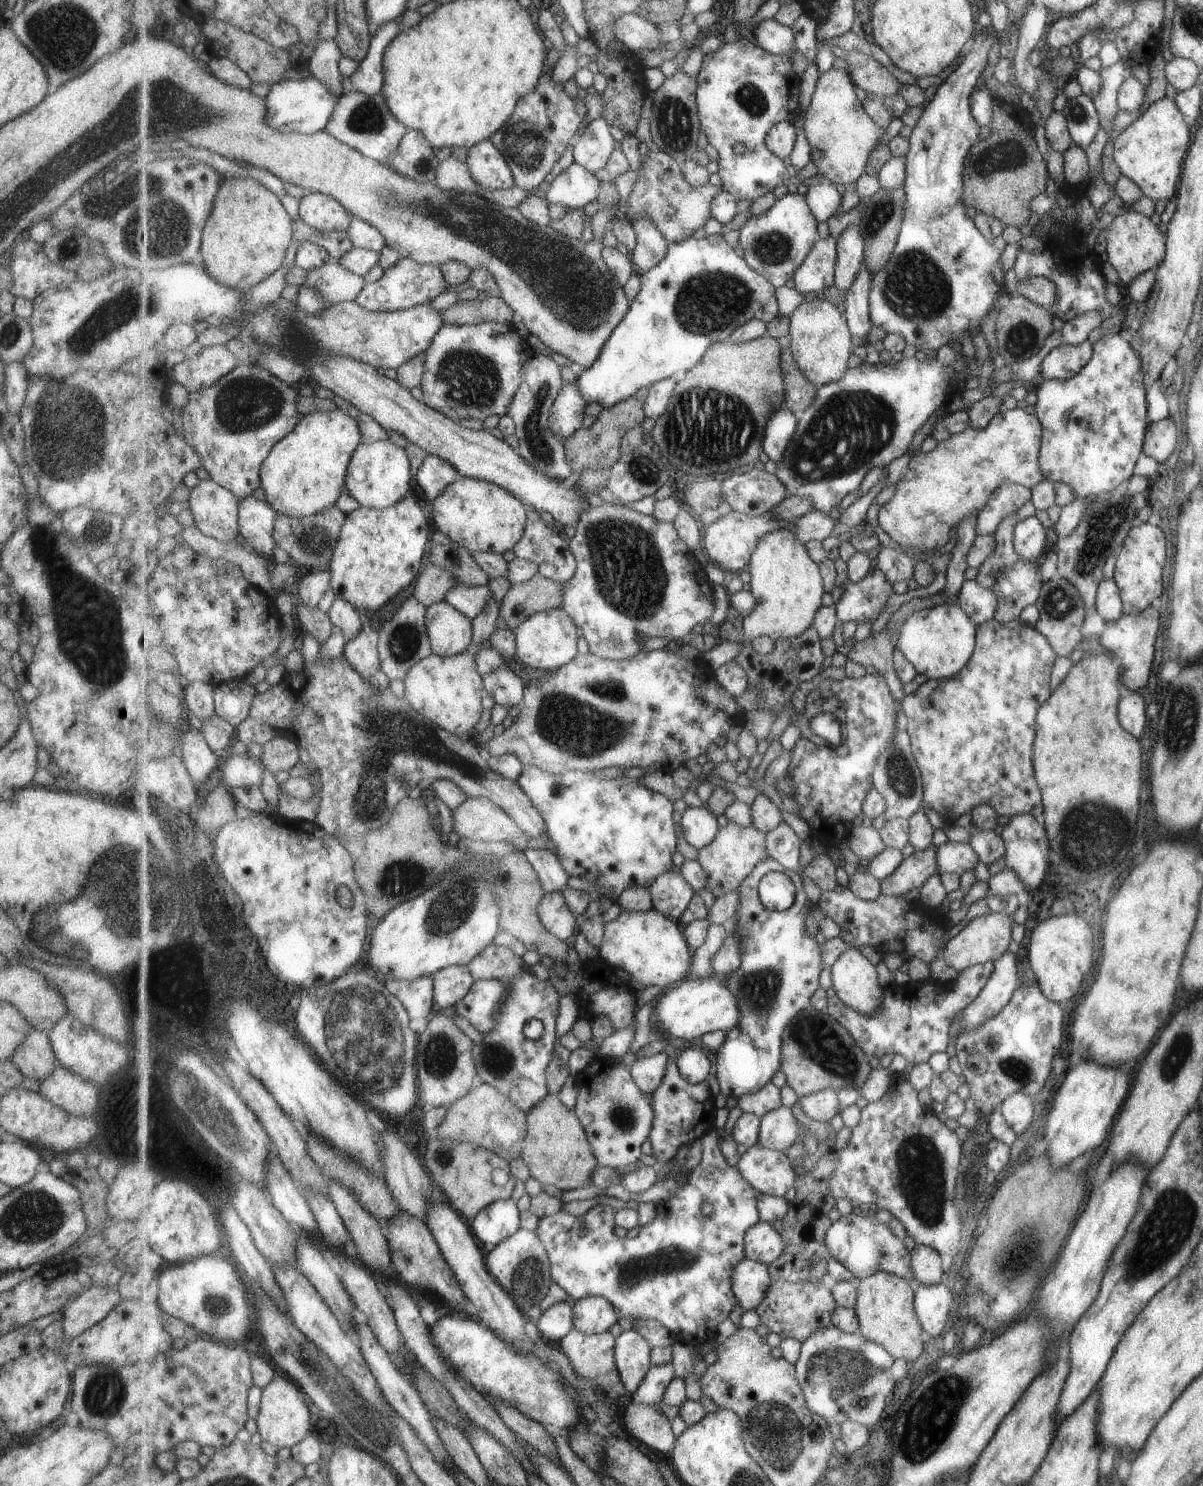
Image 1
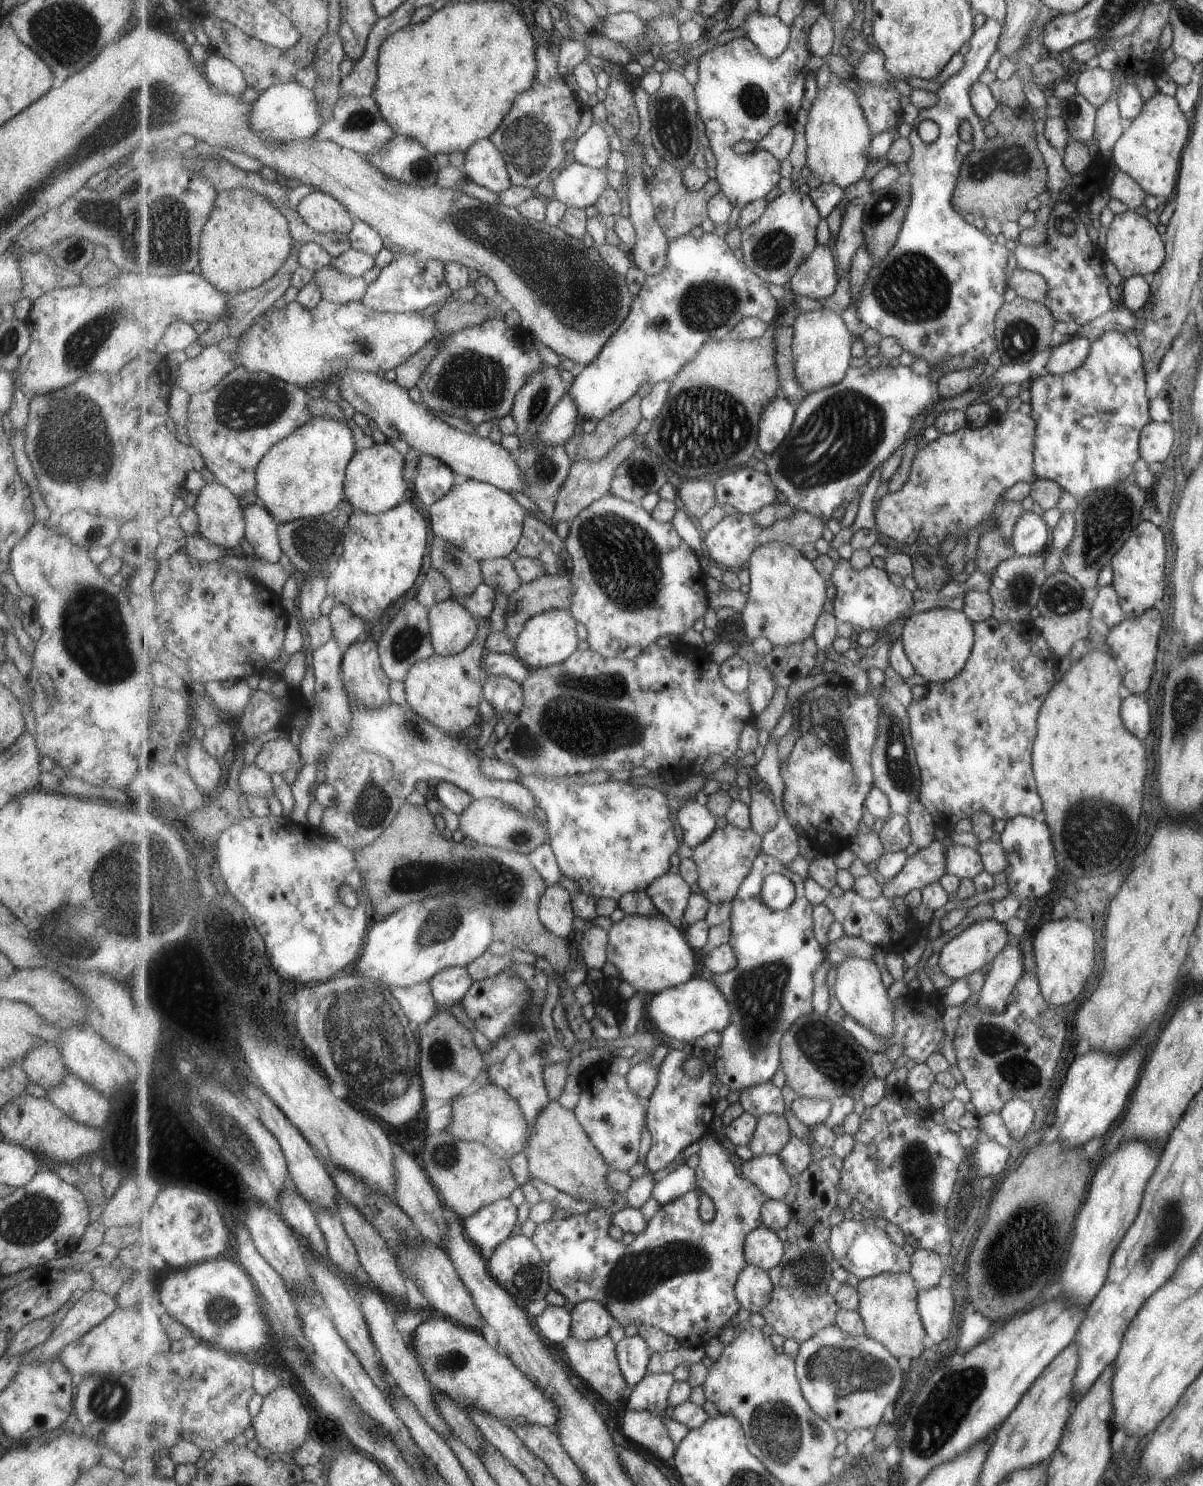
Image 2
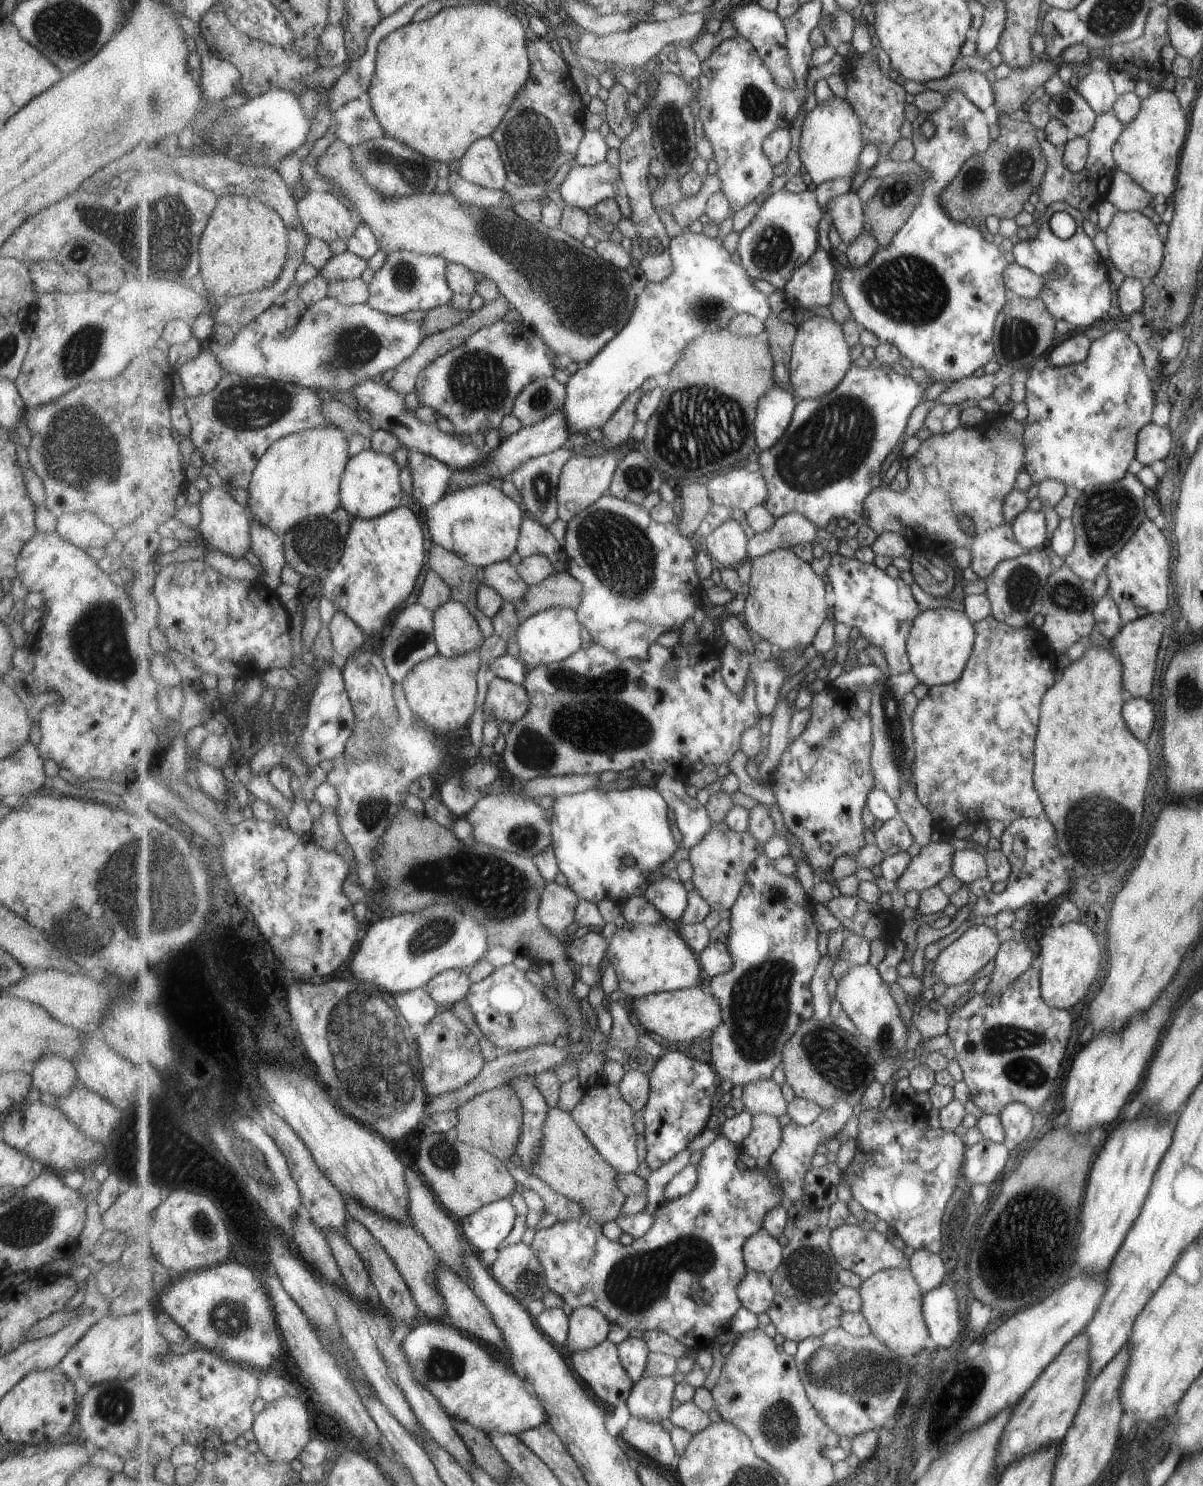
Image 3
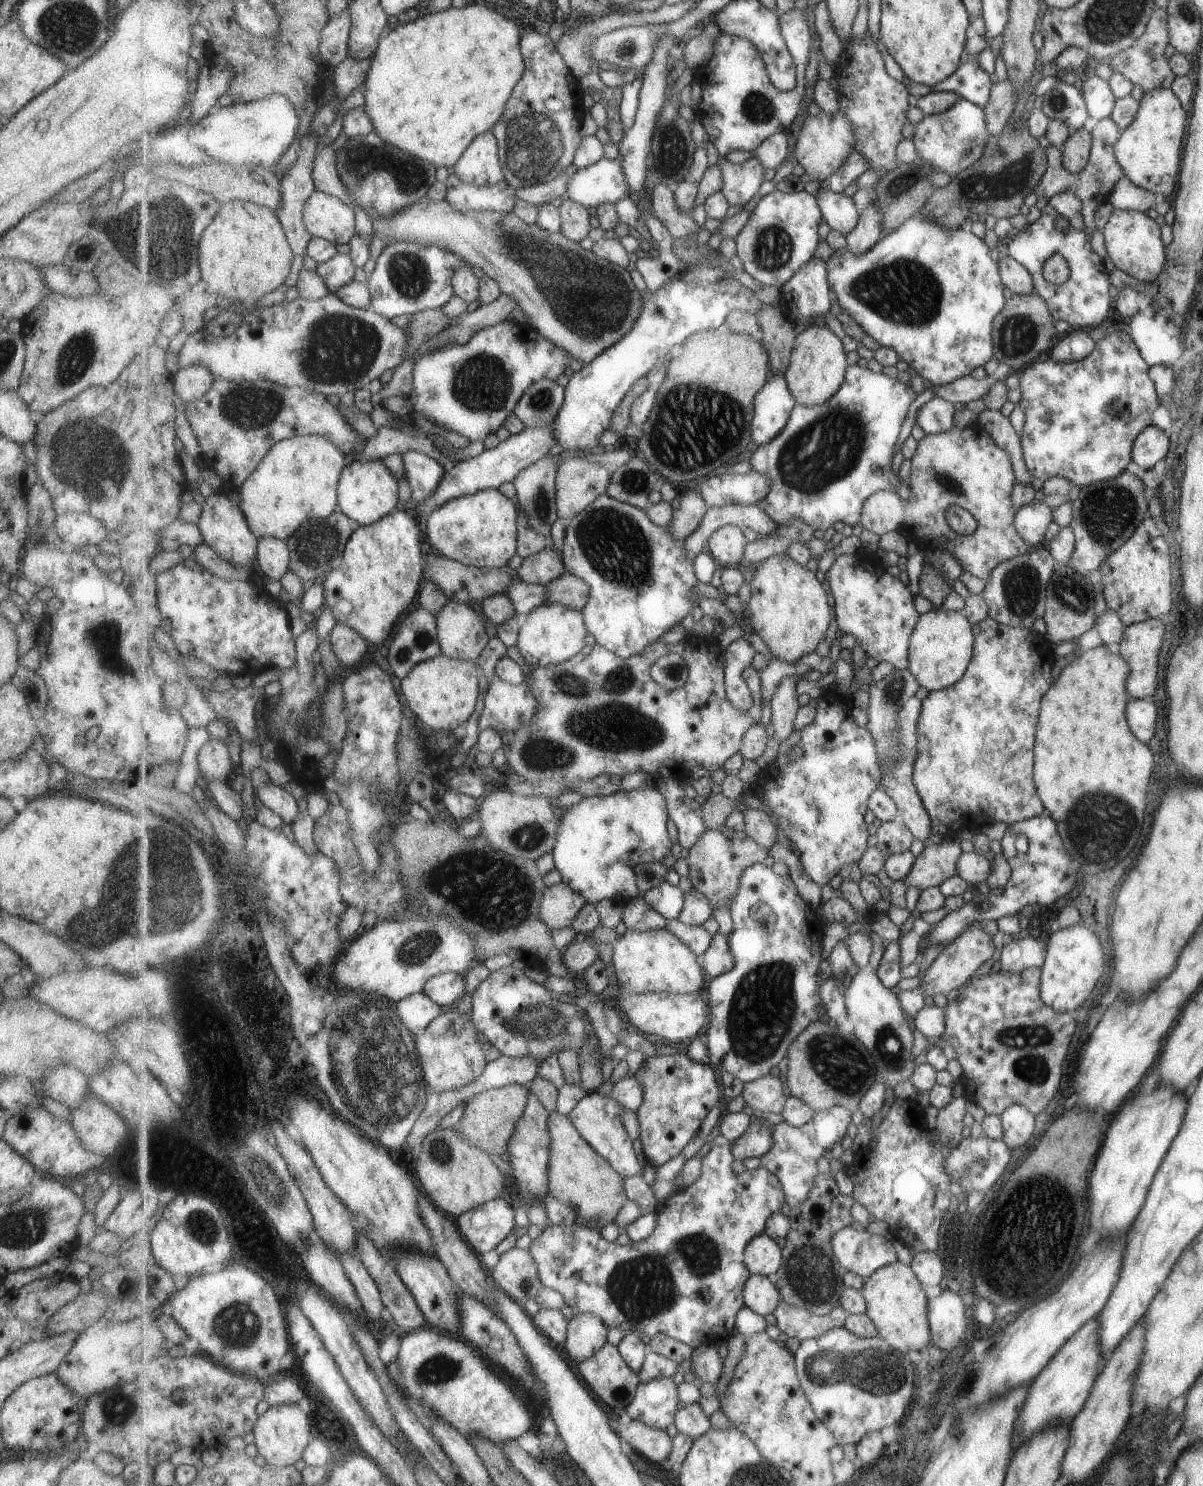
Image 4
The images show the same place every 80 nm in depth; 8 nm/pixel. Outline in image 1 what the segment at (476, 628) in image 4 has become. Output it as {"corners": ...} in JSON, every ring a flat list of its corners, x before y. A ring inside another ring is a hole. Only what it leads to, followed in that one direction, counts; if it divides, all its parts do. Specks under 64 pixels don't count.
{"corners":[[440,601,427,607,426,624,435,655,457,656,473,644,473,622,449,602]]}

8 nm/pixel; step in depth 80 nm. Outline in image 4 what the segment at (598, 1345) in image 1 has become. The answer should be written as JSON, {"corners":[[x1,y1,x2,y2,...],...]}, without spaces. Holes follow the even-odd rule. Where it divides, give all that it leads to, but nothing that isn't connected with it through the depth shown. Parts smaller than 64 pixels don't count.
{"corners":[[606,1344,595,1356,576,1367,593,1392,615,1412,625,1410,638,1394,640,1373,627,1364,618,1345]]}

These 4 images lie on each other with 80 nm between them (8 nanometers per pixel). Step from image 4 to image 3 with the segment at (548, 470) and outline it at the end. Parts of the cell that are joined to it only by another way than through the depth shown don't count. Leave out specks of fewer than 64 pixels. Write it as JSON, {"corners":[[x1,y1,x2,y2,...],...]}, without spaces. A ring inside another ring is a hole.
{"corners":[[557,449,553,452,533,457,525,461,515,472,511,474,514,486,522,496,522,505,528,515,537,519,544,527,551,526,558,515,558,488,562,478,562,472,567,461,575,456,572,449]]}

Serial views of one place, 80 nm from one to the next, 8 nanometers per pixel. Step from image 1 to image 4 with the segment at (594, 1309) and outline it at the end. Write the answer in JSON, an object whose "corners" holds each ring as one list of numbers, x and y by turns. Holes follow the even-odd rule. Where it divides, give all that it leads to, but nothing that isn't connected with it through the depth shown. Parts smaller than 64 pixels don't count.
{"corners":[[576,1313,568,1323,568,1337,565,1347,577,1362,595,1356,607,1344,609,1327,593,1313]]}

